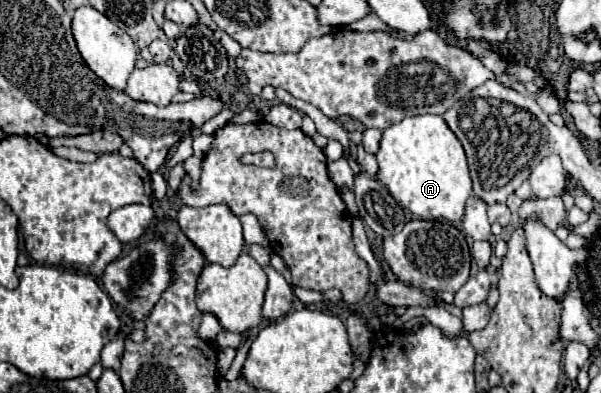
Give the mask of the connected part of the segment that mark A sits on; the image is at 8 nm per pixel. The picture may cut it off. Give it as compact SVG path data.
M418 115L406 117L400 123L390 125L382 133L380 151L376 153L378 159L378 181L390 191L394 201L408 209L418 219L446 219L446 221L460 221L464 217L464 203L472 195L472 179L468 173L468 163L464 149L456 135L448 129L440 115Z

